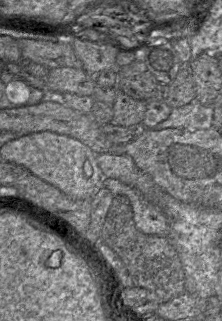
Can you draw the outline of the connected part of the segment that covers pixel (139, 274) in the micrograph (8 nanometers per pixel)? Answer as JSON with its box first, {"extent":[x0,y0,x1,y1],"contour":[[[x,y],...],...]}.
{"extent":[101,196,185,304],"contour":[[[114,196],[101,230],[101,240],[122,259],[129,275],[135,281],[135,287],[155,293],[160,304],[185,292],[185,274],[179,254],[171,240],[168,237],[147,235],[139,231],[127,197]]]}

